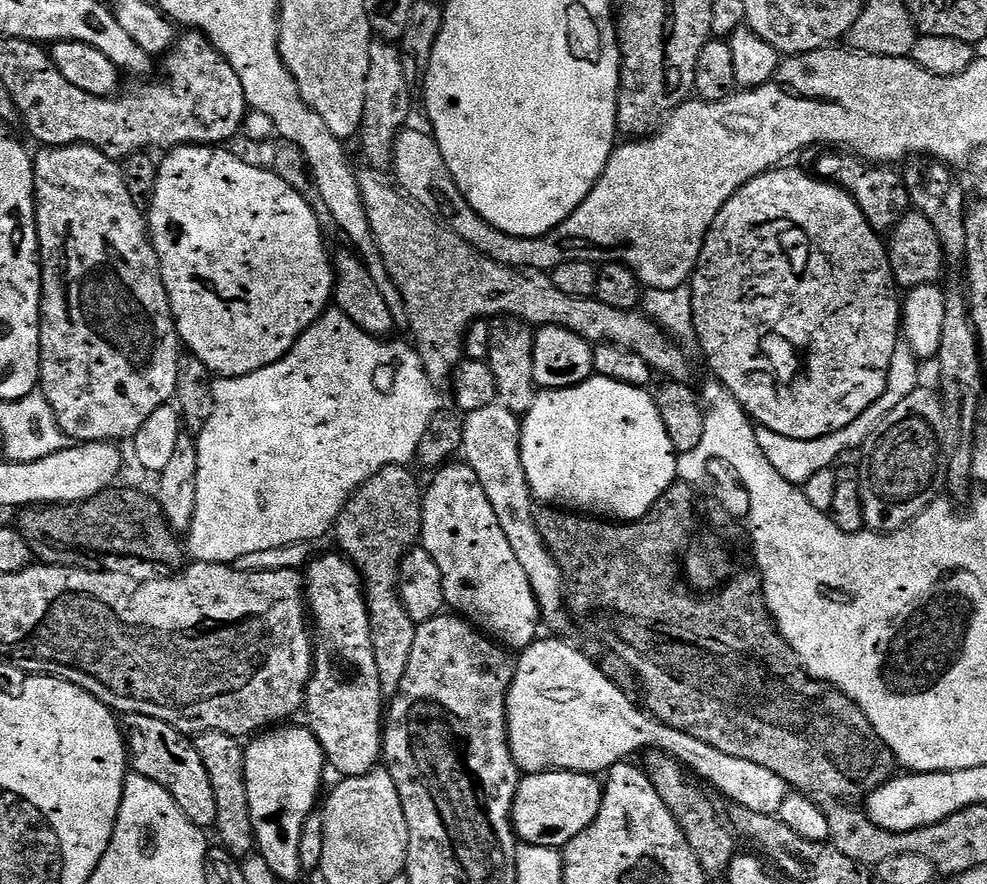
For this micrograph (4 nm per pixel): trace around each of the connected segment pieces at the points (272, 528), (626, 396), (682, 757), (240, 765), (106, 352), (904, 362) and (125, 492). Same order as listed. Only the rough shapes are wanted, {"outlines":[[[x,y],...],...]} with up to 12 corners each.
{"outlines":[[[319,316],[213,383],[186,548],[333,531],[441,411],[411,343]],[[537,391],[537,501],[641,520],[678,480],[653,393]],[[564,638],[519,653],[521,773],[604,774],[667,752],[728,802],[779,813],[790,785],[666,726]],[[221,732],[194,743],[214,786],[215,835],[247,858],[256,835],[245,745]],[[41,147],[40,382],[131,441],[180,335],[117,161]],[[897,346],[886,390],[813,440],[757,427],[802,486],[865,443],[865,529],[905,528],[945,491],[942,410]],[[107,488],[25,506],[18,531],[80,552],[179,569],[186,548],[155,495]]]}

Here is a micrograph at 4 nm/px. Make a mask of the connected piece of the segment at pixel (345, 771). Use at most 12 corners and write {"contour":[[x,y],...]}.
{"contour":[[306,572],[307,723],[341,777],[377,771],[386,697],[366,585]]}

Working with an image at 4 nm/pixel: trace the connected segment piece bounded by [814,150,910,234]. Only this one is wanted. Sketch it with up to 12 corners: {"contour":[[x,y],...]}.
{"contour":[[824,150],[815,175],[858,202],[875,232],[910,210],[903,175],[851,150]]}

